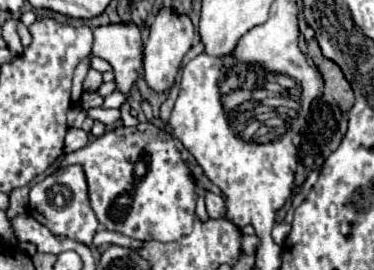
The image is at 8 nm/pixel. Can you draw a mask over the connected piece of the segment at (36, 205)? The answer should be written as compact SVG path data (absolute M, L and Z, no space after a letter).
M67 166L59 168L57 172L49 174L45 180L35 182L29 192L29 214L39 220L43 226L51 230L51 234L57 236L67 236L75 242L81 244L91 244L99 222L97 216L93 214L93 208L89 206L89 190L85 182L85 172L81 166Z

